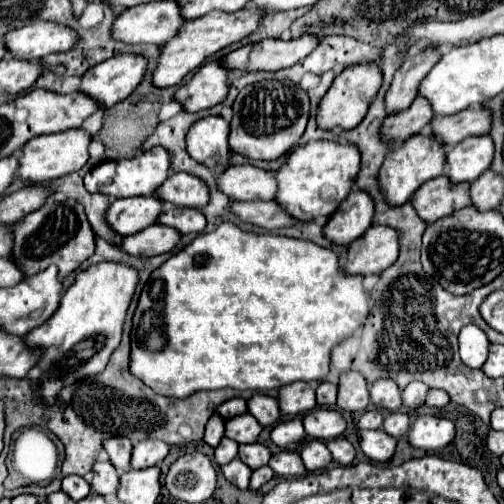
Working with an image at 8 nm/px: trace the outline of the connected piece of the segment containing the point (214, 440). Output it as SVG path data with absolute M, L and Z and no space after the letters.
M212 414L208 424L206 424L206 434L204 434L204 442L210 444L212 448L216 448L220 444L224 436L224 418L220 414Z

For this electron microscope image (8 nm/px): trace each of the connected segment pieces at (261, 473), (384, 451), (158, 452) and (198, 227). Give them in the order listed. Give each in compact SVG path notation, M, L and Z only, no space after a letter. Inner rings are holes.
M262 466L262 468L254 470L252 480L250 480L250 488L252 488L252 490L258 490L258 488L260 488L264 482L268 482L272 476L274 476L274 470L272 470L270 466Z
M360 430L358 442L362 452L376 462L388 462L396 450L396 438L384 430Z
M140 440L134 444L132 468L158 466L166 458L168 450L170 450L170 446L162 440Z
M172 206L172 208L164 210L164 214L160 214L158 222L176 228L182 234L190 234L190 232L200 234L206 228L206 216L202 214L202 210L184 208L184 206Z

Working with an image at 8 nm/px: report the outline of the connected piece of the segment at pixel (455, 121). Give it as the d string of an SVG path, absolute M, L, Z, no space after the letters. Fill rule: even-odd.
M486 106L462 110L460 114L444 116L430 124L430 130L444 144L458 144L468 136L488 134L490 128L492 128L492 110Z

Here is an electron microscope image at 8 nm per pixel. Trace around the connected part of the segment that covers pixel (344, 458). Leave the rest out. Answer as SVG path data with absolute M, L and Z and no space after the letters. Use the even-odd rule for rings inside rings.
M334 438L334 440L326 442L326 446L332 452L334 462L338 462L342 466L350 466L356 458L356 448L346 438Z

